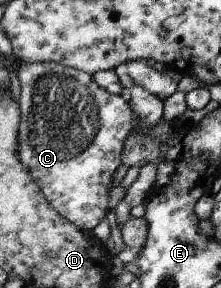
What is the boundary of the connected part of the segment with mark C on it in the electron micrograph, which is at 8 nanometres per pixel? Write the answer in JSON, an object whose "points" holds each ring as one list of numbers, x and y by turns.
{"points":[[21,62,17,79,20,87,18,160,44,194,48,206,81,231,92,231,107,213,110,180,120,164,122,144,130,136,130,106,124,96,114,96,100,88,91,75,53,62]]}

